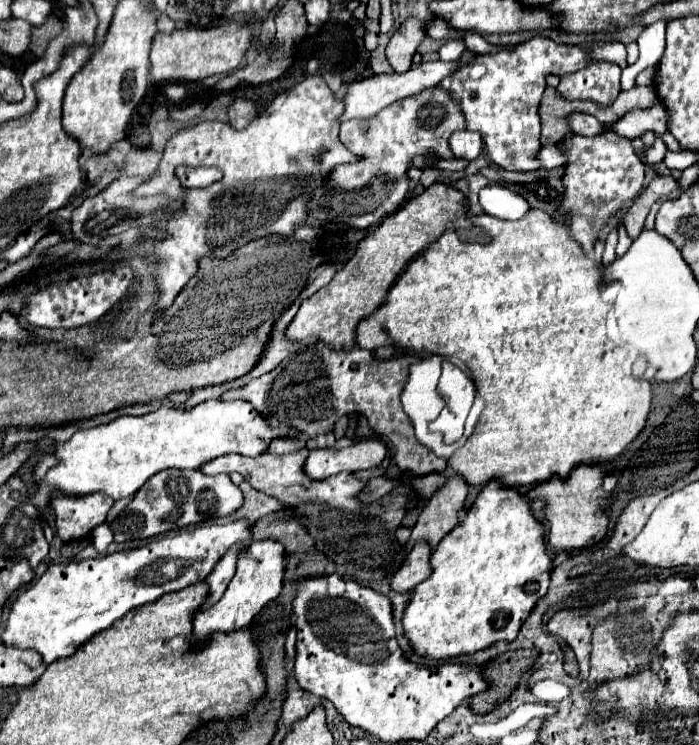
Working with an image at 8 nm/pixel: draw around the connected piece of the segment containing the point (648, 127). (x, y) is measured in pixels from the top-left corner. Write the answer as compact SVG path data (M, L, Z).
M660 103L650 109L632 109L616 121L614 129L628 139L638 139L644 131L654 131L658 137L664 137L668 133L668 109L664 109L664 105Z

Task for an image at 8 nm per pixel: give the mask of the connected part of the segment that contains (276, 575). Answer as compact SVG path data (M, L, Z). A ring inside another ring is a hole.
M272 539L264 541L254 541L248 549L248 557L242 557L236 565L236 577L232 577L224 597L206 611L200 611L194 615L192 621L192 647L190 653L200 653L206 649L210 637L214 633L232 633L238 629L248 627L248 623L254 619L260 609L274 601L280 591L282 591L282 581L284 581L284 547Z

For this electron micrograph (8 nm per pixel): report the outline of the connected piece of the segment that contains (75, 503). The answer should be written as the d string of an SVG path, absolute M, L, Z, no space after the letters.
M94 493L90 497L54 497L52 513L58 525L59 538L68 542L88 535L94 527L106 521L106 515L114 499L104 493Z

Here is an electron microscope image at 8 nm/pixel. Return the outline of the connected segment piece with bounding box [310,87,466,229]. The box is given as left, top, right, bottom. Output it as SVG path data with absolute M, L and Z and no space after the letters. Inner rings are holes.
M442 87L396 101L376 117L344 121L340 125L340 139L352 153L362 155L364 161L356 165L338 165L324 183L328 199L312 199L310 215L318 221L342 221L356 229L380 223L386 215L396 213L406 199L408 179L404 175L410 159L432 149L442 159L452 161L454 155L448 149L448 139L454 131L462 129L466 129L466 119L460 103Z

